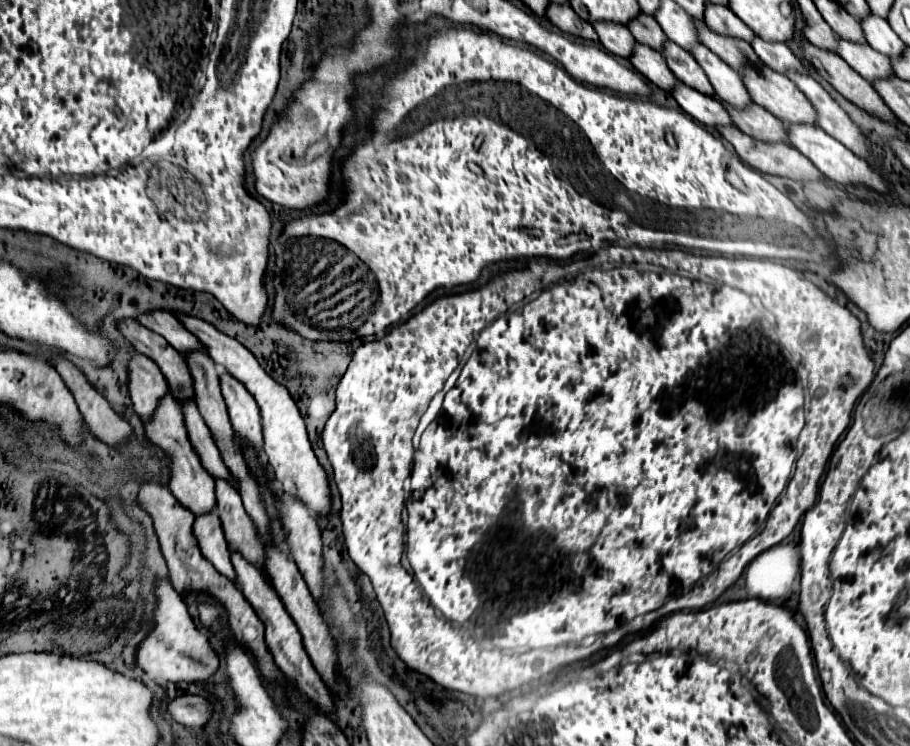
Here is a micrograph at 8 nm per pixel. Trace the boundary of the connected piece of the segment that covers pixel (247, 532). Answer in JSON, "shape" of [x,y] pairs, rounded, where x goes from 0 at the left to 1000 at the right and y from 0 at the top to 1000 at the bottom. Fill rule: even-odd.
{"shape":[[[236,639],[236,669],[252,733],[263,733],[267,744],[271,741],[276,755],[287,760],[289,733],[285,733],[285,717],[280,717],[280,706],[276,706],[276,696],[271,696],[271,688],[267,685],[263,658],[252,645]]]}

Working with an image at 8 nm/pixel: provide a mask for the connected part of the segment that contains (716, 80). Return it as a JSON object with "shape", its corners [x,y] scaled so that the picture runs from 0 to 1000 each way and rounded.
{"shape":[[[764,58],[757,71],[764,76],[764,82],[770,87],[775,101],[779,103],[786,125],[795,127],[799,138],[821,138],[821,133],[825,133],[812,106],[812,98],[803,87],[799,87],[795,79],[790,79],[784,68],[779,68],[775,60]]]}

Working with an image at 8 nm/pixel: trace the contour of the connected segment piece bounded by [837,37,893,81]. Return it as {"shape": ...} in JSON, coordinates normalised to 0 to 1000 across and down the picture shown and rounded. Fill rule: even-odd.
{"shape":[[[920,50],[920,74],[926,76],[953,109],[968,106],[970,101],[981,101],[975,76],[955,63],[953,58],[937,58]]]}

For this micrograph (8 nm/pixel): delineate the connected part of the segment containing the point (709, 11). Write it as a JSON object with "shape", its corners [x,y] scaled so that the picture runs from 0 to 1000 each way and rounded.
{"shape":[[[775,1],[775,31],[795,47],[812,47],[812,52],[825,55],[827,42],[810,23],[805,15],[797,7],[788,7],[781,1]]]}

